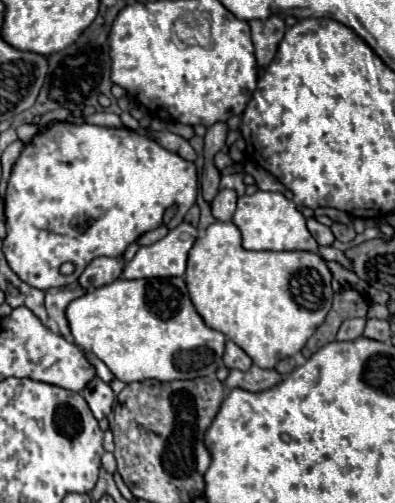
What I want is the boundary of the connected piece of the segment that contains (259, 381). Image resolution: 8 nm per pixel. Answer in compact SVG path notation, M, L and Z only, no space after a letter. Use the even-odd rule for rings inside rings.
M252 365L250 371L242 373L238 369L232 369L228 379L224 381L226 389L244 389L244 391L250 391L250 393L260 393L260 391L266 391L274 385L278 385L282 381L282 377L274 371L274 369L260 369L256 365Z

